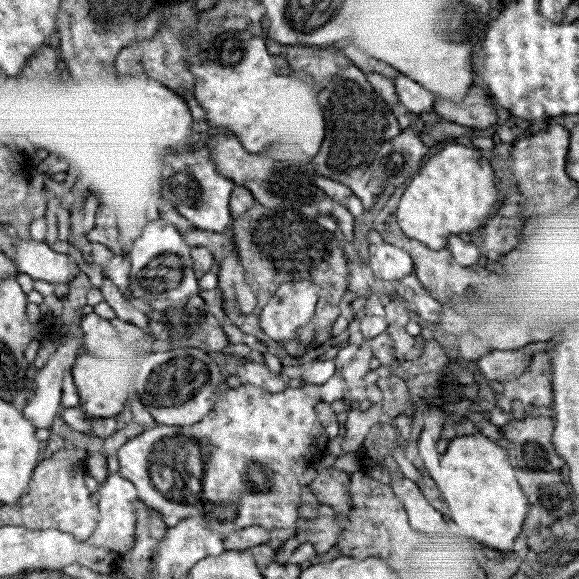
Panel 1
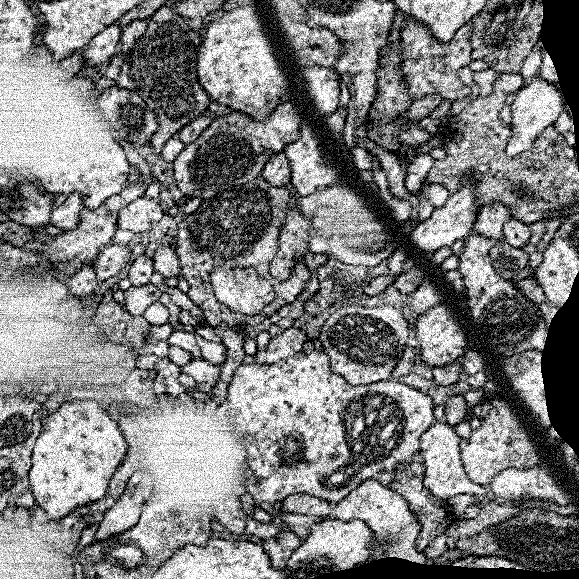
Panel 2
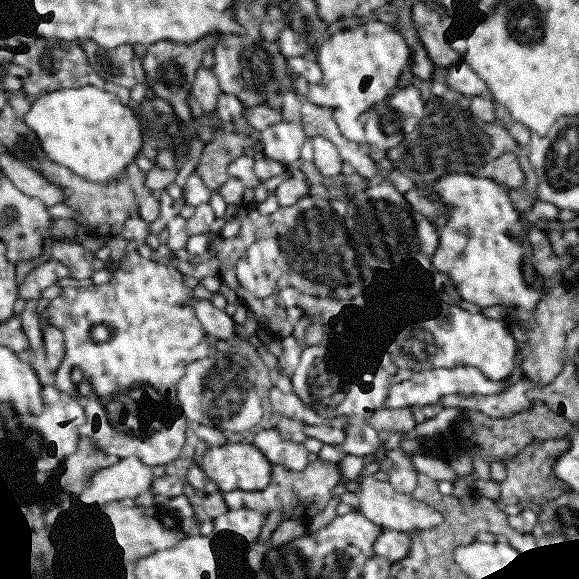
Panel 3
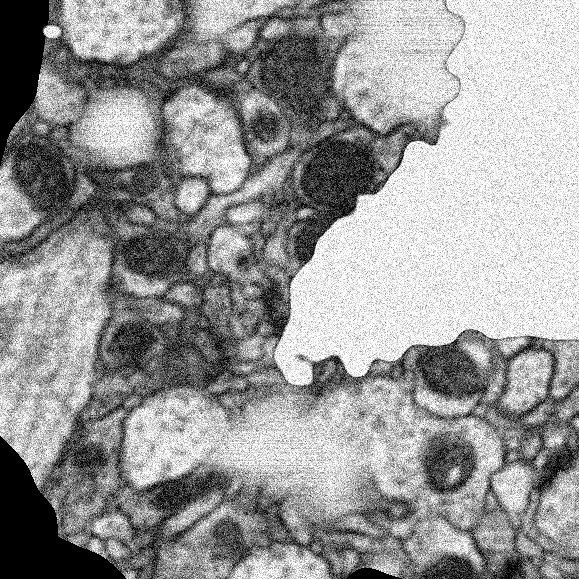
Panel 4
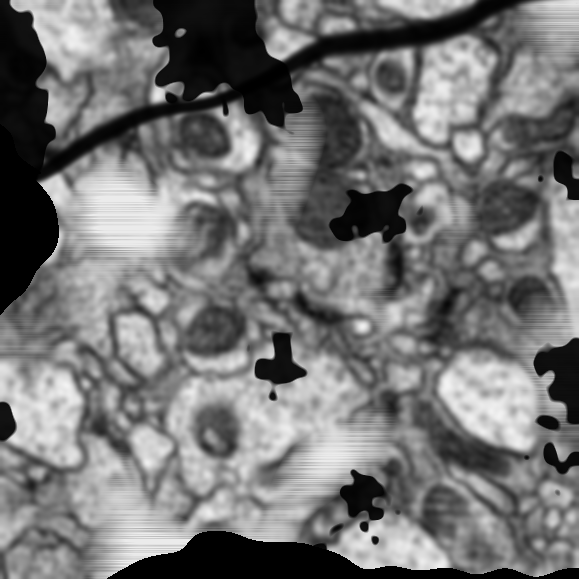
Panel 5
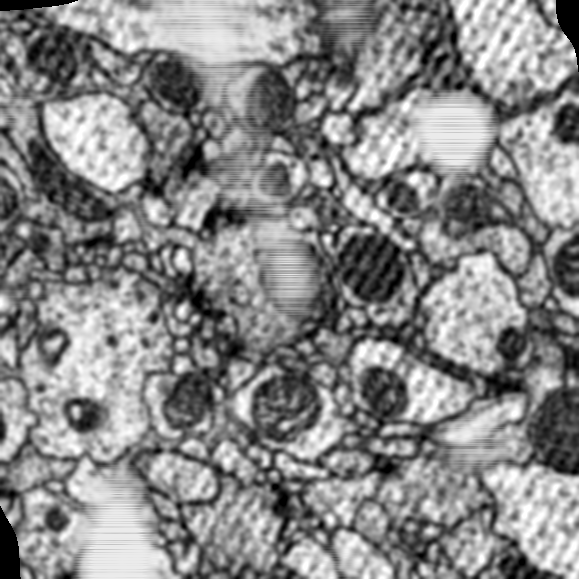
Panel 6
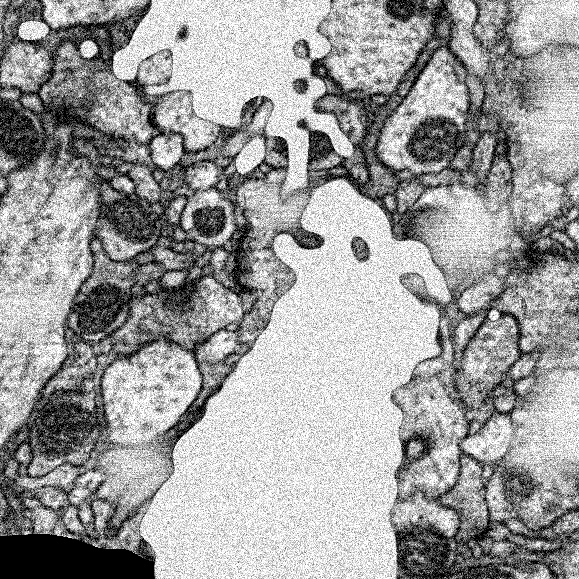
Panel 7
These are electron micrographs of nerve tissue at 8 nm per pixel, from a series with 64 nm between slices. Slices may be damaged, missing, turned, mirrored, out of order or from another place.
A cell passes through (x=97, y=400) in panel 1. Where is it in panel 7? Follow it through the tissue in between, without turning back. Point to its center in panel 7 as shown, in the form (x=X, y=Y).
(x=487, y=359)

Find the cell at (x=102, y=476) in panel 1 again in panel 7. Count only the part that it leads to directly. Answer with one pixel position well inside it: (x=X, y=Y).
(x=507, y=399)

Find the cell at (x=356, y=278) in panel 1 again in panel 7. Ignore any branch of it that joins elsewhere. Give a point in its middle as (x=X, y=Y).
(x=251, y=194)

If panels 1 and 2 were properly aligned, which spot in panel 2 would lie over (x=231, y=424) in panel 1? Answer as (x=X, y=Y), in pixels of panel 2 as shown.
(x=314, y=389)

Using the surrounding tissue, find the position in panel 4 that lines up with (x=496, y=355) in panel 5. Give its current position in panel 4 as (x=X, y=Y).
(x=169, y=392)

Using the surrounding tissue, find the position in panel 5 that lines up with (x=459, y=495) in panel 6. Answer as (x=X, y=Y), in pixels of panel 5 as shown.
(x=103, y=112)

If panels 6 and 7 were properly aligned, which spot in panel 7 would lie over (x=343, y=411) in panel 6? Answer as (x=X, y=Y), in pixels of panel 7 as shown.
(x=445, y=181)

